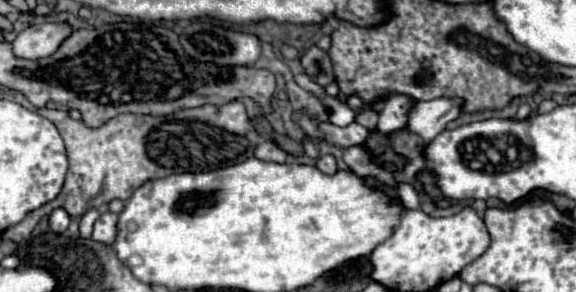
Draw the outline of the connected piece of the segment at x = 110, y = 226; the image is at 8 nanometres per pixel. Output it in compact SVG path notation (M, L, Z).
M102 213L98 217L98 221L94 223L94 231L92 231L92 239L94 241L102 241L102 243L112 243L116 237L116 221L118 215L116 213Z

